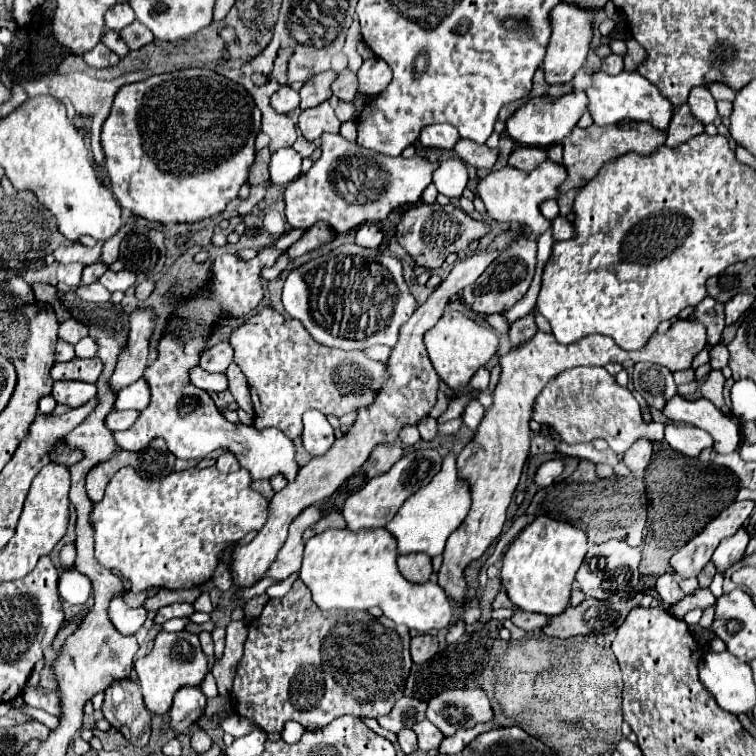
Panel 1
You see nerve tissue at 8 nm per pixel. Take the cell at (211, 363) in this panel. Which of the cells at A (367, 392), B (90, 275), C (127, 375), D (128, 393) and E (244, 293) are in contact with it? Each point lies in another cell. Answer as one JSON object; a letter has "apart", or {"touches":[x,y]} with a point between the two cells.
{"A":{"touches":[232,349]},"B":"apart","C":"apart","D":"apart","E":{"touches":[199,356]}}

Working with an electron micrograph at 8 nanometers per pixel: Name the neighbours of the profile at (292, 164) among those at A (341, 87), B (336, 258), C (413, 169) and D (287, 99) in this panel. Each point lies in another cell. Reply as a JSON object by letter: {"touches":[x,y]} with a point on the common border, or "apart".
{"A":"apart","B":"apart","C":{"touches":[293,179]},"D":"apart"}

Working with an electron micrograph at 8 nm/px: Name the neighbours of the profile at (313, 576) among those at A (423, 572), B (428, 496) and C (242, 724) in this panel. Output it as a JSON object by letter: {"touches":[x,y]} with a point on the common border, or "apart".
{"A":{"touches":[404,577]},"B":{"touches":[394,537]},"C":"apart"}

